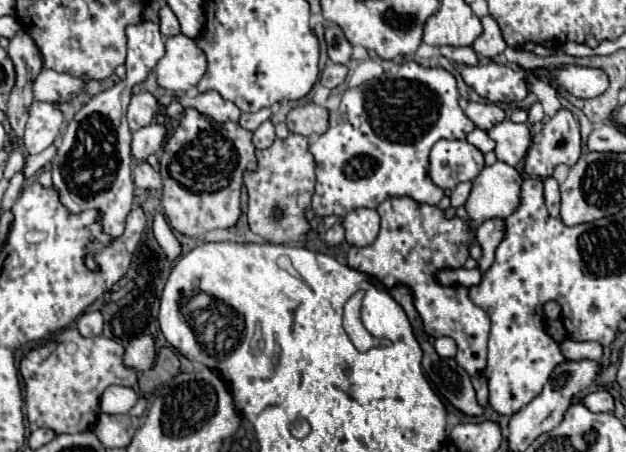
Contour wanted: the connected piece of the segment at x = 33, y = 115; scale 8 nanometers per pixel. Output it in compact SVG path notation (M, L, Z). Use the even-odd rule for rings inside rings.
M33 102L29 106L29 120L23 134L25 146L37 154L55 142L63 126L63 114L53 102Z

